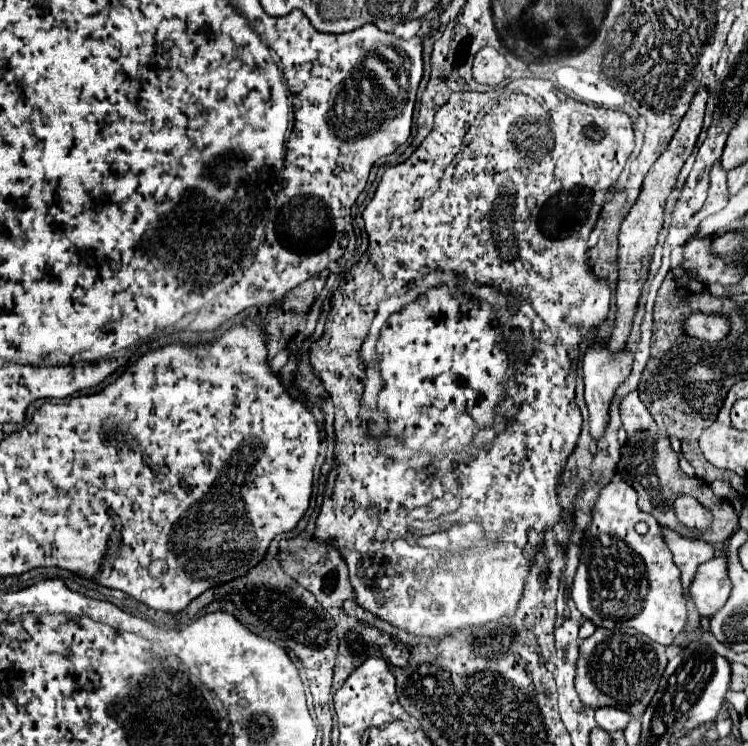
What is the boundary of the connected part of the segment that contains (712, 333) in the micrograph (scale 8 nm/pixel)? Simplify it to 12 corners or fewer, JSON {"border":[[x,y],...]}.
{"border":[[692,314],[690,336],[714,342],[728,334],[724,316]]}

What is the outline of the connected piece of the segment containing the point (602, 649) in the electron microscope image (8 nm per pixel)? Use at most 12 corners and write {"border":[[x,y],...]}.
{"border":[[636,630],[582,640],[576,692],[644,714],[666,646]]}

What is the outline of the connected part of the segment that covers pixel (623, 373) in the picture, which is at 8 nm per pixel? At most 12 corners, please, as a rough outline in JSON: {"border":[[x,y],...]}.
{"border":[[628,350],[584,354],[590,434],[600,440],[610,422],[616,388],[632,370]]}

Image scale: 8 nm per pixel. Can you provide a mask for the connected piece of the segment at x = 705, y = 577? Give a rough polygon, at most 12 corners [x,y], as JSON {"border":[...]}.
{"border":[[726,556],[700,564],[690,588],[700,616],[724,606]]}

